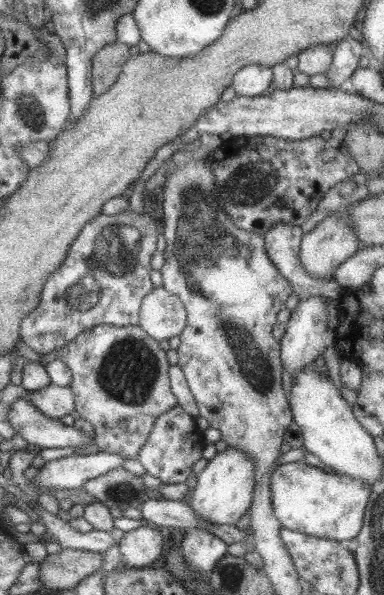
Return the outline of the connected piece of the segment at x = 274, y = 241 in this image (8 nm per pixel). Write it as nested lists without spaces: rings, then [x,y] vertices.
[[[279,221],[275,223],[267,232],[262,234],[264,238],[265,253],[272,262],[272,265],[279,271],[279,274],[289,282],[292,291],[295,292],[299,300],[305,300],[307,297],[316,296],[338,300],[346,290],[335,280],[316,279],[304,270],[299,258],[300,241],[302,232],[299,226]]]

